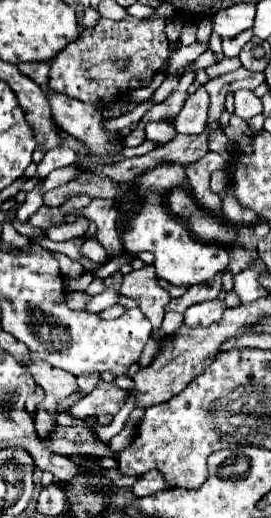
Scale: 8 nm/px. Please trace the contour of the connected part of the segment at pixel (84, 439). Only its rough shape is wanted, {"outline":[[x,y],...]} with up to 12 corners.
{"outline":[[85,426],[53,428],[59,456],[111,456]]}

